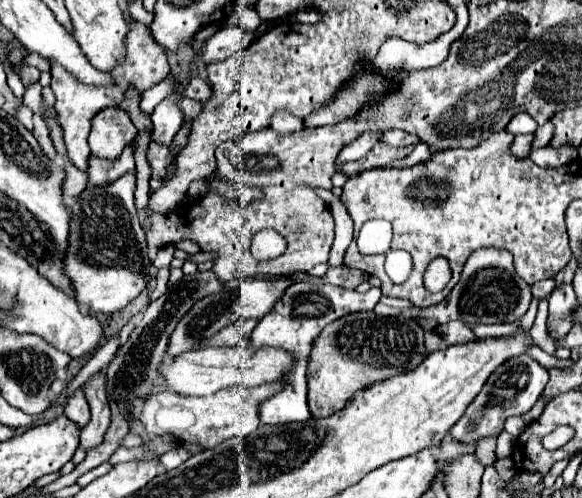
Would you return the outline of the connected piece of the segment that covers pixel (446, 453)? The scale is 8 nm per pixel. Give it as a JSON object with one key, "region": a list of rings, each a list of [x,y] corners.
{"region":[[[447,434],[439,446],[440,453],[436,457],[437,462],[451,461],[464,454],[475,454],[476,447],[461,444]]]}

